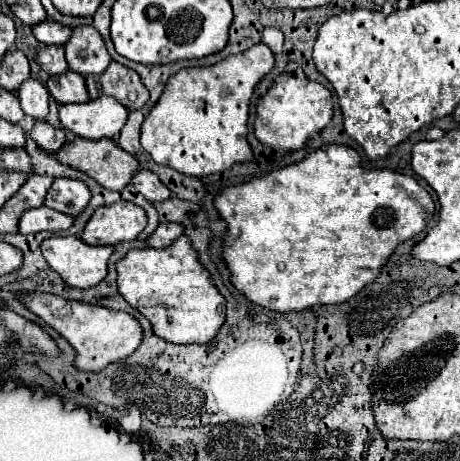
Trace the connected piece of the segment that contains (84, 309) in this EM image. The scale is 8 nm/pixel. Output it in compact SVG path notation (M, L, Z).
M37 291L21 293L21 297L17 297L17 299L31 313L41 317L49 327L53 327L61 337L67 339L67 343L77 353L73 365L81 371L101 371L109 363L129 357L141 343L141 327L137 325L137 319L133 319L129 313L111 311L111 309L103 309L99 305L71 301L71 299L53 295L53 293L37 293Z

